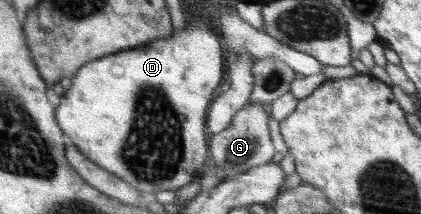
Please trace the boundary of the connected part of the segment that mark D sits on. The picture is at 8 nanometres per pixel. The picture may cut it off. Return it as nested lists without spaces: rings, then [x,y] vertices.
[[[195,16],[191,22],[187,23],[183,31],[173,33],[169,37],[155,40],[151,44],[147,44],[135,50],[117,52],[110,56],[86,63],[79,68],[76,77],[72,78],[72,86],[65,90],[65,94],[59,97],[59,113],[55,113],[55,117],[59,119],[59,125],[63,131],[71,137],[71,141],[86,155],[92,162],[95,162],[103,169],[110,170],[111,173],[117,174],[124,178],[135,189],[145,193],[157,193],[158,191],[177,191],[184,185],[189,185],[193,181],[193,177],[199,173],[199,169],[203,167],[205,159],[207,159],[207,143],[205,143],[205,115],[207,115],[207,107],[211,101],[213,91],[219,87],[221,77],[223,77],[223,57],[221,57],[221,41],[217,37],[215,25],[211,21],[211,17]]]

